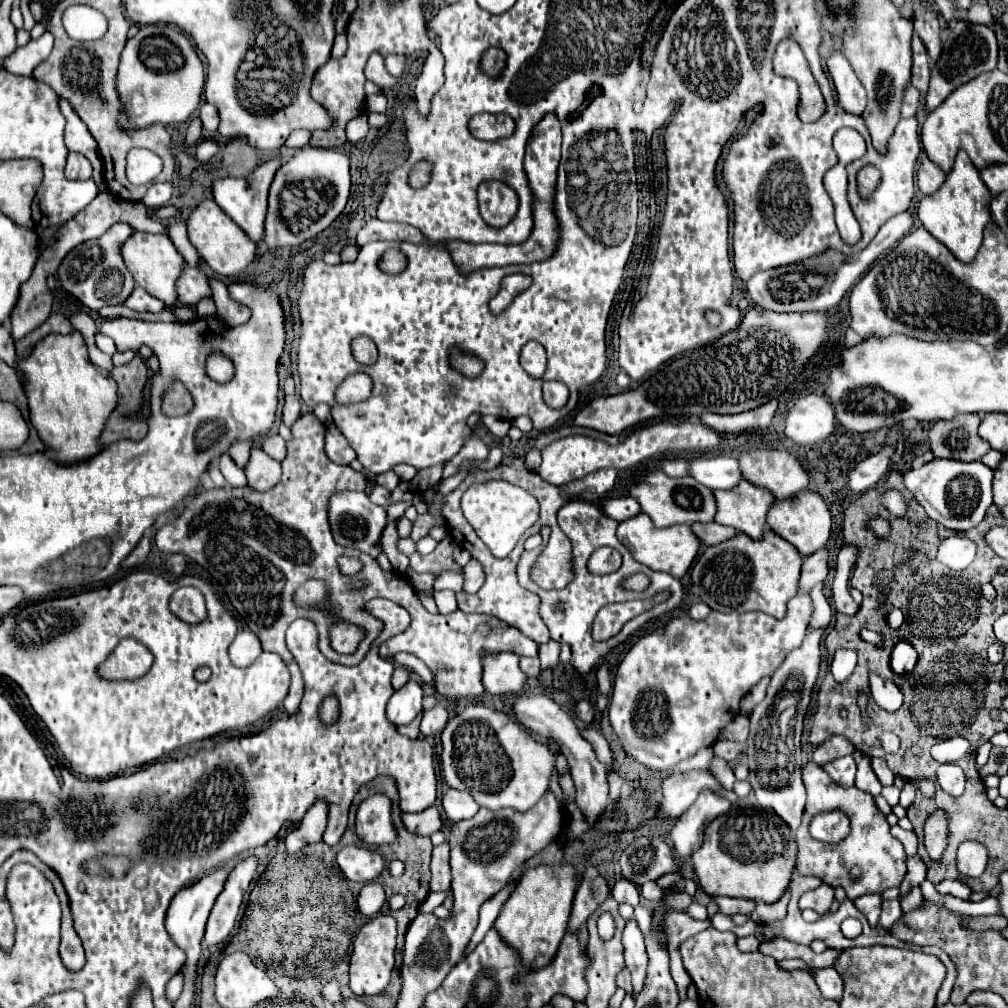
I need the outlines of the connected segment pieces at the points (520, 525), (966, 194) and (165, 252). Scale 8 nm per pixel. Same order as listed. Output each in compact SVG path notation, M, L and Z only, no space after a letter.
M491 479L472 485L462 496L461 508L465 519L471 523L475 533L481 537L481 541L491 549L495 557L507 557L521 539L521 535L529 527L533 527L539 517L537 499L525 489L511 485L503 479Z
M961 151L961 153L957 153L955 165L953 165L951 173L947 175L945 187L941 187L937 193L933 193L933 197L923 197L919 201L917 215L923 223L923 227L939 243L943 243L959 261L971 263L981 247L983 229L991 223L989 203L991 203L991 197L979 177L979 171L969 161L967 153Z
M137 231L129 241L125 241L121 255L139 287L143 287L149 295L157 297L159 301L163 301L167 307L177 305L177 279L183 275L185 259L179 255L179 251L167 235Z

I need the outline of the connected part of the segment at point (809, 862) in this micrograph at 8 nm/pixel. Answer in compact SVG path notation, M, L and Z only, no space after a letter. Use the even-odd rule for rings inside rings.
M807 763L801 771L803 785L807 791L807 805L803 811L801 825L797 829L797 845L799 845L799 859L797 859L797 871L801 875L815 875L823 879L823 883L831 887L843 887L849 899L857 899L867 893L883 893L889 887L899 887L905 877L905 849L903 845L889 833L889 823L885 815L877 809L875 799L871 793L865 793L857 787L841 789L829 781L827 773L817 763ZM821 809L845 809L851 819L851 833L841 845L821 845L819 841L813 841L809 837L809 817L813 813L821 813ZM851 865L859 865L863 869L863 875L859 881L851 883L847 879L847 871Z

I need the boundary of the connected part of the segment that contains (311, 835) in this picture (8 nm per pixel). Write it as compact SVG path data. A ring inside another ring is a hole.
M319 799L315 801L309 811L305 813L305 817L301 819L299 827L289 832L285 838L285 846L287 851L300 851L301 847L309 845L309 843L319 843L323 837L323 831L327 827L327 815L329 815L329 807L327 801Z

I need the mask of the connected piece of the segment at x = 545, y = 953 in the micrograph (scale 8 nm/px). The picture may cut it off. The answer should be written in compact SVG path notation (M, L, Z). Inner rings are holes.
M571 863L539 865L535 869L527 869L519 879L515 891L511 893L509 901L503 905L503 911L495 921L495 929L501 931L509 945L517 947L525 969L537 971L555 957L567 929L577 887L577 869Z

